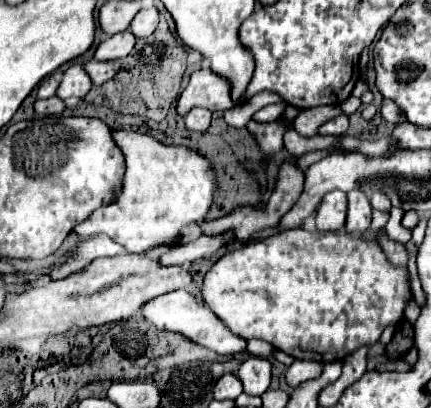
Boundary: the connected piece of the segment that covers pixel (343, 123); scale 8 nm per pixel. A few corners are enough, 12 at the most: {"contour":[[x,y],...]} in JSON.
{"contour":[[345,114],[319,126],[319,134],[345,134],[349,118]]}

